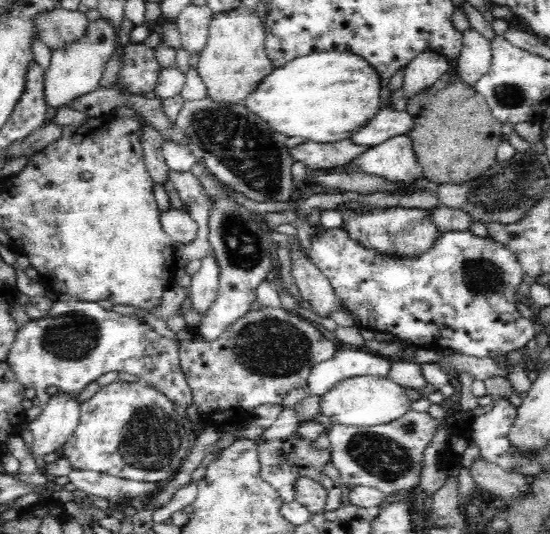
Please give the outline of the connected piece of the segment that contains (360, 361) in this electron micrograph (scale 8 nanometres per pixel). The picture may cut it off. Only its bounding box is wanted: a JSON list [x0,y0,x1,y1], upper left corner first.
[308,348,389,397]

